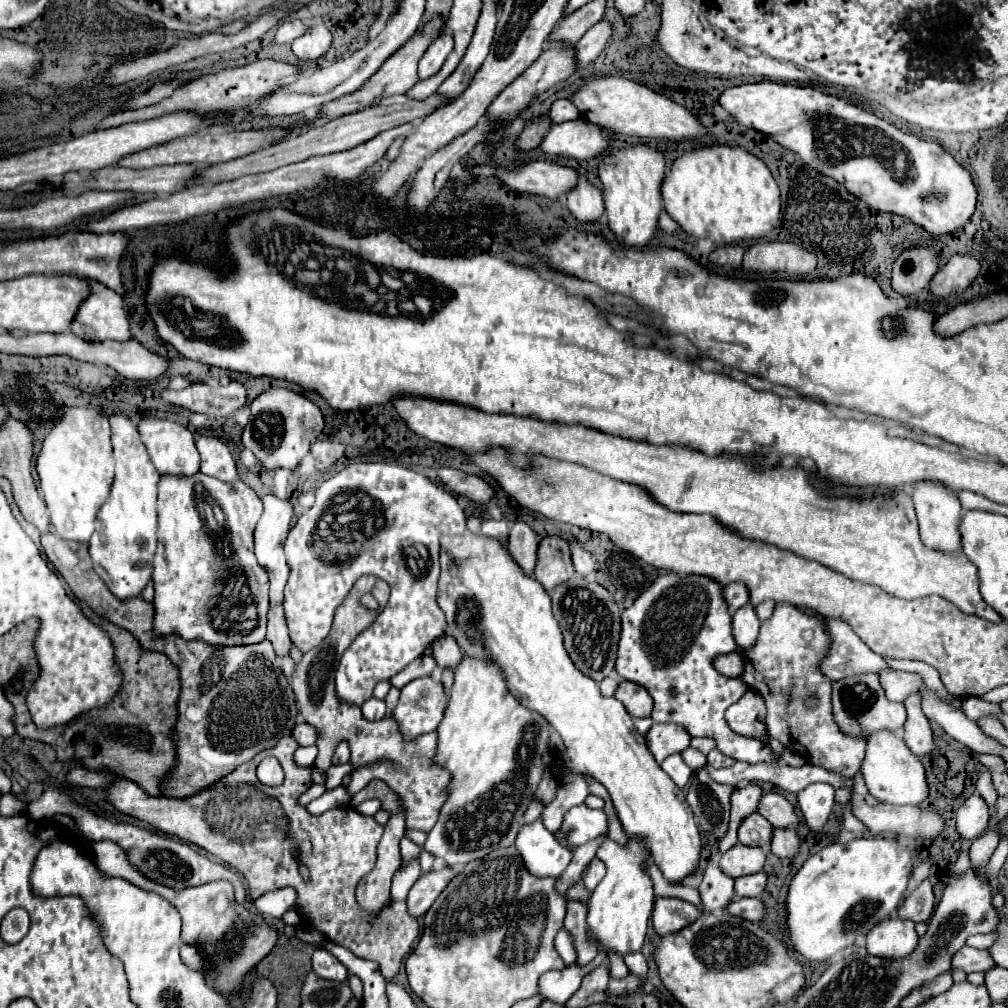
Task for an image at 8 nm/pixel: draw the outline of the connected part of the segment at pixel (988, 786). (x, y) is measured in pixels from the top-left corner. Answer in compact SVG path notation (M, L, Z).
M986 768L984 772L980 772L980 778L978 778L978 792L980 796L986 800L988 804L988 812L990 812L990 820L996 816L996 800L998 800L998 794L992 786L992 780L990 780L990 770Z

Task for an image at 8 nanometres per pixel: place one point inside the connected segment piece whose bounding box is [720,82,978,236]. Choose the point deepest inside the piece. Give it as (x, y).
(891, 171)

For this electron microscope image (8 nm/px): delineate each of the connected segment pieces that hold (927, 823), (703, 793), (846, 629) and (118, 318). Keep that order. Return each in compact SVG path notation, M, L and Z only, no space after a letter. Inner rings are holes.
M856 802L854 806L854 816L862 820L870 832L898 832L912 838L932 840L944 828L944 820L936 812L914 806L868 806L866 802Z
M702 768L700 772L696 772L692 786L686 792L686 800L694 812L696 824L716 840L720 840L728 832L732 790L732 786L722 786L710 780L706 770Z
M828 620L828 632L832 636L832 648L828 656L822 660L820 670L832 678L840 680L844 676L854 676L860 672L876 672L888 670L888 662L872 652L858 636L852 632L848 624L842 620Z
M92 282L92 296L82 302L72 322L72 332L88 342L132 340L122 298L98 282Z

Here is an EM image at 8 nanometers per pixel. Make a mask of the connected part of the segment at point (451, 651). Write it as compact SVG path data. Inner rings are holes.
M440 636L436 644L432 644L432 656L438 668L444 670L444 668L456 668L464 654L452 636Z

